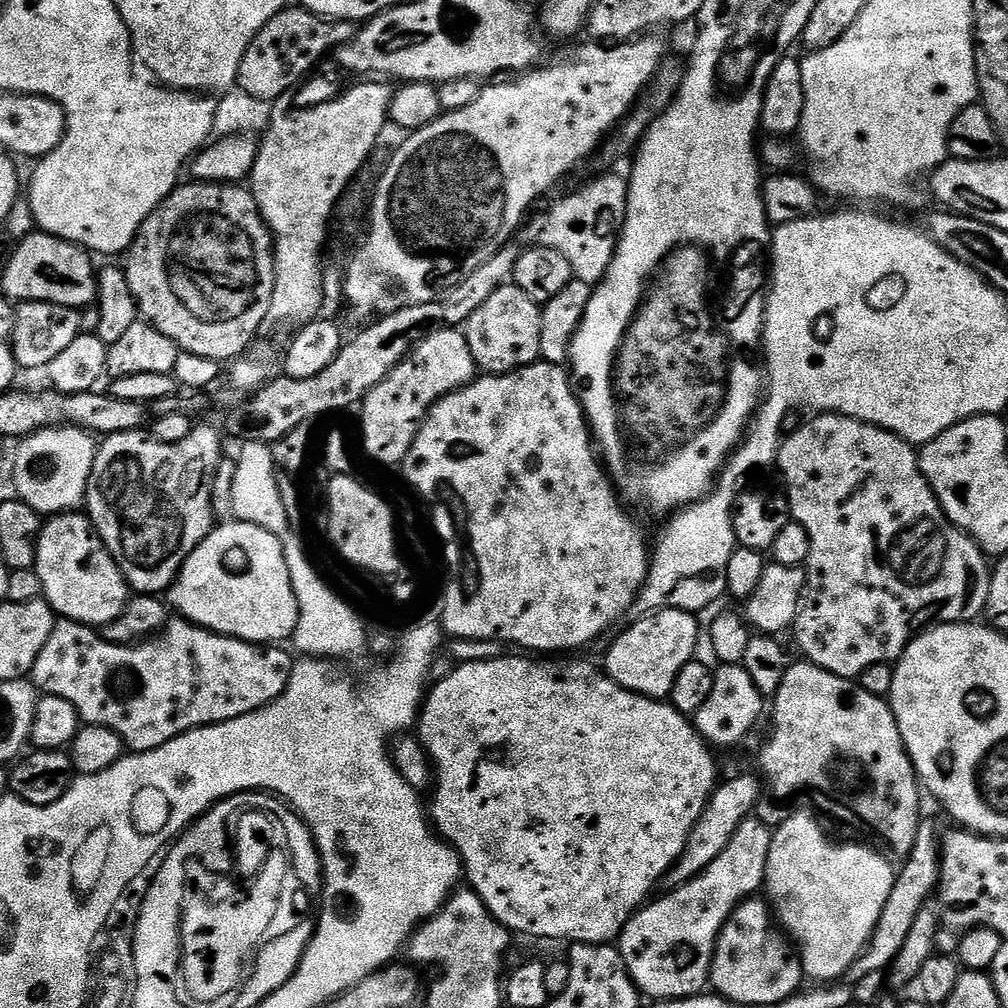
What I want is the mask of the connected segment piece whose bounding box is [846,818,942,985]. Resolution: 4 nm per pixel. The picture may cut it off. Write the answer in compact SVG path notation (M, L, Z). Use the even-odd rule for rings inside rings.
M928 818L921 819L918 838L914 838L914 846L903 861L904 869L896 872L896 881L892 884L890 898L886 898L886 906L882 906L882 914L874 926L872 938L858 959L847 970L846 980L849 985L856 984L866 974L891 969L898 950L902 950L906 937L910 935L914 918L918 918L918 914L929 903L930 897L940 883L941 851L942 831L940 832L939 826Z

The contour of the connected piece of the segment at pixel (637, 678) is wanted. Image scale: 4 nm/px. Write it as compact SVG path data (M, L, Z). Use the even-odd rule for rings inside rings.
M662 609L634 619L632 625L608 648L603 671L618 686L652 700L671 697L678 670L697 655L696 643L702 640L702 624L695 615L682 609Z

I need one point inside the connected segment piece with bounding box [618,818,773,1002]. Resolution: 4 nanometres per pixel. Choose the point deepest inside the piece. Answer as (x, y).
(667, 947)

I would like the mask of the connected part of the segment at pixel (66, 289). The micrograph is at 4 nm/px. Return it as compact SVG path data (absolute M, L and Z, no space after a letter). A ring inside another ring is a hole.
M36 230L17 243L14 258L6 266L2 290L13 302L50 302L58 306L84 310L87 304L97 303L98 268L92 265L93 257L79 244L49 236L47 231Z

